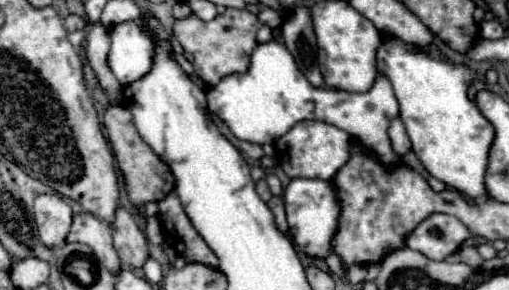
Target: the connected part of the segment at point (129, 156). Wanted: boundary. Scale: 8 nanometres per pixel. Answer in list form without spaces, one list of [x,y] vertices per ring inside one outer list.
[[[140,141],[140,143],[112,143],[112,149],[118,159],[120,171],[124,173],[128,197],[136,207],[142,209],[142,205],[146,201],[162,201],[174,189],[174,175],[170,171],[170,167],[144,141]]]

